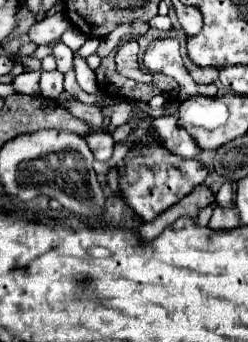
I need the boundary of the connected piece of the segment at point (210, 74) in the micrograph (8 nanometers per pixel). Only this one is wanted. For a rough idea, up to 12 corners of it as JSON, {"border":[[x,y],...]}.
{"border":[[186,59],[186,69],[198,83],[218,79],[218,69],[196,67]]}

